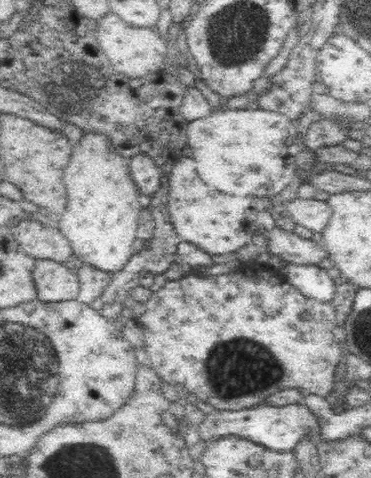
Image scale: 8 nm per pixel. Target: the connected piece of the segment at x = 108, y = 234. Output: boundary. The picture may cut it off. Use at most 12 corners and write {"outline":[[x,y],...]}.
{"outline":[[106,135],[64,169],[58,229],[112,275],[135,254],[145,199]]}

